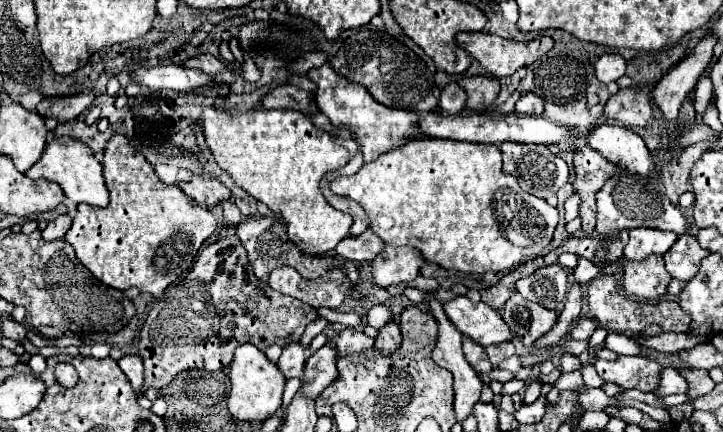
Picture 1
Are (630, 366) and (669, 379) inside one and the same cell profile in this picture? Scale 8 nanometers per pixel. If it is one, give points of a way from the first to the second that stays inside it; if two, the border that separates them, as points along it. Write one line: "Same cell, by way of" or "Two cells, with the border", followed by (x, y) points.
Two cells, with the border (654, 393), (657, 389), (657, 386), (659, 386), (660, 373), (663, 367)

